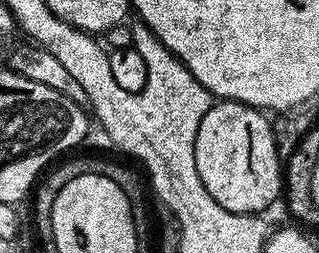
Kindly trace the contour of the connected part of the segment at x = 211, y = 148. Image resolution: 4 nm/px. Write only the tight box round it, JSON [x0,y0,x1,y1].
[195,99,283,214]

